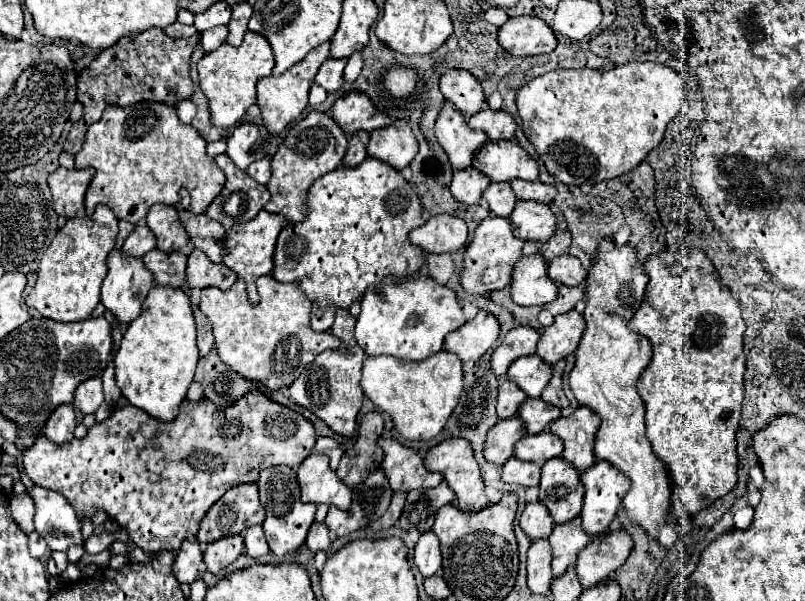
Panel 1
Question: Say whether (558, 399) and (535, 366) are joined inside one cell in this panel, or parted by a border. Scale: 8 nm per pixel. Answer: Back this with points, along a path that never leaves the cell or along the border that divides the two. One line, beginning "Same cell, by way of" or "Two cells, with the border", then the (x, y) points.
Two cells, with the border (540, 398), (541, 393), (545, 390), (545, 387), (549, 384), (549, 381), (551, 380), (552, 366)

